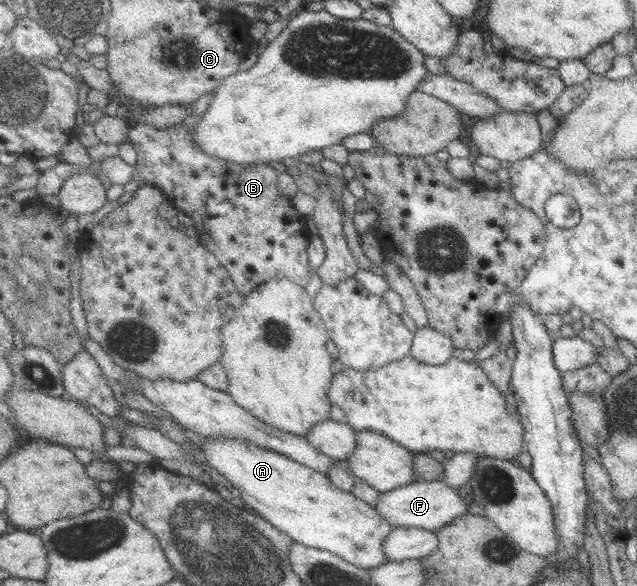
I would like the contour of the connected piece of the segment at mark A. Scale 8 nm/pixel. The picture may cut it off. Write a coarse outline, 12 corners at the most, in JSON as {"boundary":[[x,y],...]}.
{"boundary":[[213,437],[208,467],[293,542],[363,569],[395,527],[325,473]]}

